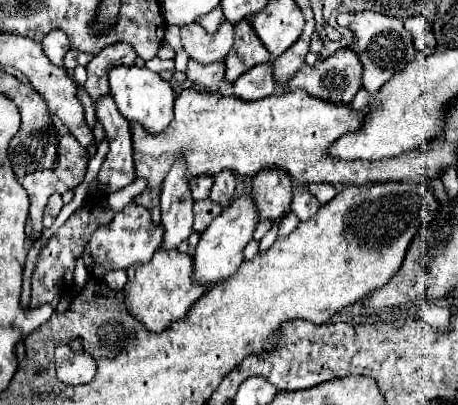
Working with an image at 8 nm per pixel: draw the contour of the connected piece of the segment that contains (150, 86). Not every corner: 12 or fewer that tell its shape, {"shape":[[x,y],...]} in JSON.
{"shape":[[117,66],[111,96],[129,122],[159,134],[175,92],[149,68]]}

